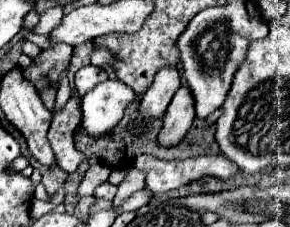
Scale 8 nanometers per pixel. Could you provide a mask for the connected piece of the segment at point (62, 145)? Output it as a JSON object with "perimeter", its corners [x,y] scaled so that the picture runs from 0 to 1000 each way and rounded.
{"perimeter":[[[245,427],[217,471],[210,507],[179,524],[162,595],[176,656],[190,674],[197,727],[231,762],[252,762],[266,727],[286,709],[279,674],[259,656],[259,630],[252,630],[252,586],[259,586],[259,559],[272,551],[272,507],[279,507],[272,445]]]}

